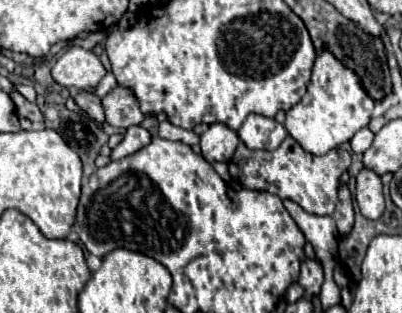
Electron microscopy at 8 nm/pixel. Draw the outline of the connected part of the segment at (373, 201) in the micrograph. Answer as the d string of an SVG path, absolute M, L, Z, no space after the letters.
M363 167L357 173L357 185L355 185L355 199L359 205L359 211L367 219L379 219L385 211L385 197L383 197L383 185L381 177L375 175L369 167Z

